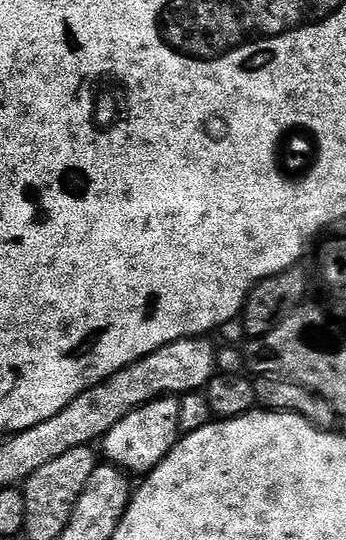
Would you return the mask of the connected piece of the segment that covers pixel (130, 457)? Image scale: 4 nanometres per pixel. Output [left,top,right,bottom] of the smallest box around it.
[102,397,180,475]

